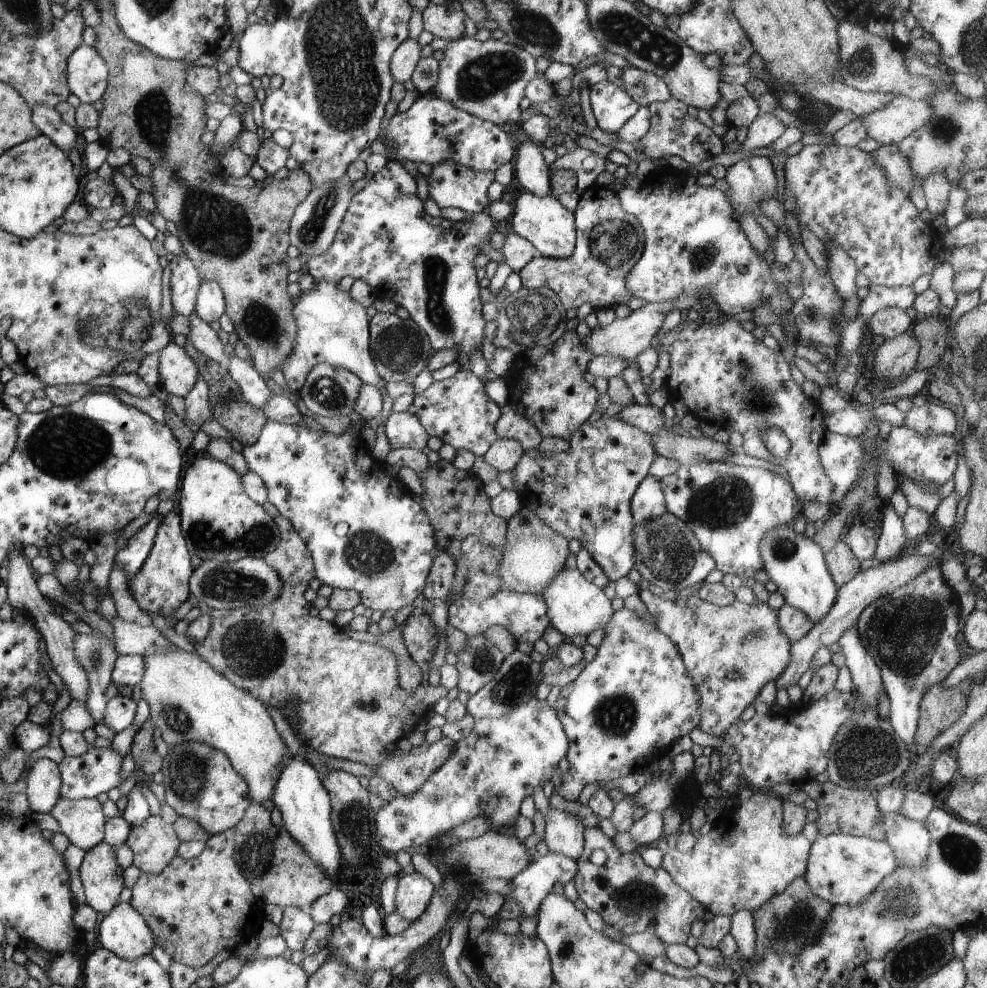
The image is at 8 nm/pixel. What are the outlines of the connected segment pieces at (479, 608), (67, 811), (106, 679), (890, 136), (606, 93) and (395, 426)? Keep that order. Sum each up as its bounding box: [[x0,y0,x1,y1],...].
[[448,588,551,644],[49,798,106,852],[75,632,119,726],[860,95,933,145],[589,79,640,132],[384,410,430,451]]

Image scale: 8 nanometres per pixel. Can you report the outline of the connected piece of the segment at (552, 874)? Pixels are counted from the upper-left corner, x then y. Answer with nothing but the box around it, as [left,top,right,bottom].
[506,850,577,917]

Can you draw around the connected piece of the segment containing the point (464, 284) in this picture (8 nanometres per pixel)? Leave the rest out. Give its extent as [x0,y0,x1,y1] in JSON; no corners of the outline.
[298,160,495,370]

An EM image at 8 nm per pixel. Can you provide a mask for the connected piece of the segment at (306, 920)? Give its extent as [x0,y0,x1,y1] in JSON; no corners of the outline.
[280,907,316,950]

